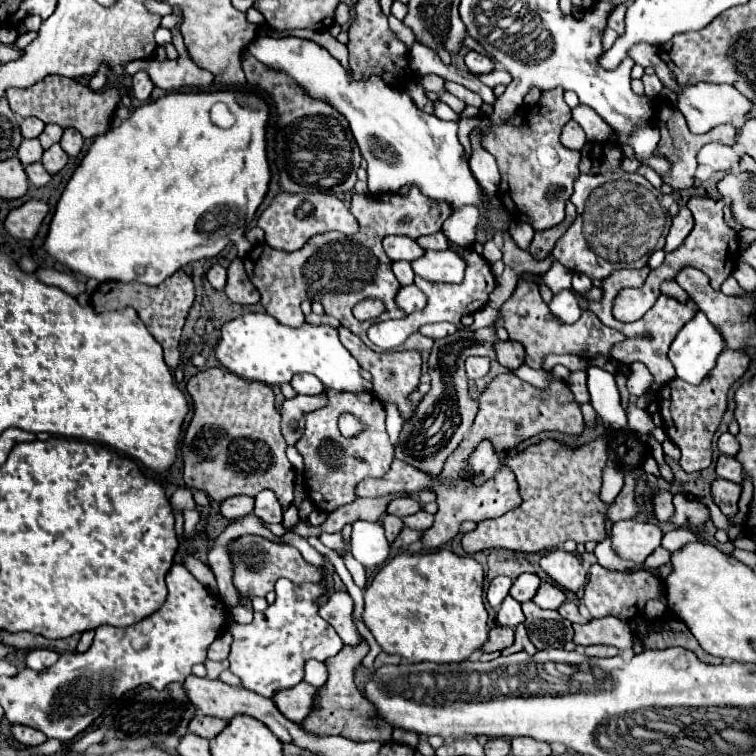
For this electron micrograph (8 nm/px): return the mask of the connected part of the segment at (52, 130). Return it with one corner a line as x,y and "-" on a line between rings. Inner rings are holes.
48,124
46,128
44,128
44,132
40,134
40,144
42,144
42,148
50,148
52,144
56,144
56,142
60,142
60,138
62,138
62,128
60,126
56,126
56,124

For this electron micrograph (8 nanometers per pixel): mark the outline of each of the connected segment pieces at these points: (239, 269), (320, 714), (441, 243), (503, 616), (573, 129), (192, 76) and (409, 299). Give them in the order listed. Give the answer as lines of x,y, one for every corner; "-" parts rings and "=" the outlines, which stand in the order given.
234,258
228,266
228,282
226,282
224,292
236,304
256,304
256,302
260,302
260,294
252,286
252,282
248,280
240,258
=
362,640
356,646
344,646
336,656
324,662
328,668
328,680
322,688
318,688
318,694
314,698
314,706
308,718
300,722
304,732
316,734
316,736
344,736
344,738
360,740
360,742
364,740
378,740
380,744
392,742
392,728
372,718
372,704
364,700
362,692
354,684
354,668
362,662
362,658
368,652
370,652
370,646
366,640
=
442,232
420,236
416,242
424,250
448,250
448,238
=
508,596
508,598
502,602
500,610
498,610
498,622
500,622
502,626
510,626
510,628
514,628
514,626
518,626
520,622
524,622
524,614
522,614
520,602
516,602
512,596
=
570,120
570,122
564,126
560,140
562,140
564,146
568,146
568,148
572,148
572,150
582,150
582,146
586,144
586,134
584,134
584,130
580,128
578,122
=
174,14
162,16
160,26
170,28
174,34
174,46
178,50
178,58
176,60
166,60
166,62
158,62
158,60
132,60
124,64
124,72
126,74
136,74
140,68
148,72
150,80
154,82
154,86
162,88
162,90
178,90
184,86
192,86
192,88
208,88
212,84
212,74
200,66
196,66
186,52
186,46
182,42
182,36
178,32
178,24
180,24
180,16
=
414,284
400,286
394,300
396,300
396,306
400,306
400,310
404,310
404,314
422,310
426,306
426,296

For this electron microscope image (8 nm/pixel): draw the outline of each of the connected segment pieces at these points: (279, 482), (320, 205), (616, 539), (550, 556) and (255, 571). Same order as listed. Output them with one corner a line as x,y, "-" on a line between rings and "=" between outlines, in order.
210,368
196,372
186,390
194,400
194,418
182,444
186,486
204,490
216,502
236,494
256,496
268,488
288,508
292,488
284,486
284,474
292,474
292,464
284,454
286,442
280,432
280,412
274,406
272,388
262,382
248,382
226,368
=
282,192
282,194
278,194
272,200
272,204
260,214
258,226
266,234
266,244
270,244
272,248
278,248
278,250
286,250
286,252
302,248
306,244
306,240
314,234
338,230
346,236
352,236
360,228
356,218
352,216
348,206
340,198
336,198
332,194
322,194
322,192
314,192
314,194
286,194
286,192
=
620,520
612,524
610,540
612,540
612,550
620,558
642,564
646,556
660,546
662,530
658,524
650,522
=
560,548
544,554
540,566
558,586
568,592
576,594
586,582
586,568
582,566
582,562
574,554
568,554
=
246,534
228,544
228,552
232,558
232,568
234,568
234,588
238,590
240,602
246,604
252,600
252,596
266,596
270,590
274,590
274,584
278,578
288,578
296,586
308,584
308,582
320,582
322,574
310,566
302,554
294,546
284,546
284,544
274,544
258,534

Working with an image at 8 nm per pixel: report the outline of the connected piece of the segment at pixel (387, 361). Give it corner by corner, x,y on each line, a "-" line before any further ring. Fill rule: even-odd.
340,326
338,332
340,332
340,342
348,348
348,352
360,362
360,366
364,370
368,370
372,374
372,384
374,384
376,398
380,398
384,402
398,404
398,410
400,410
402,418
410,418
412,412
414,412
414,406
412,406
412,402
408,402
406,396
410,392
414,392
416,386
418,386
418,378
420,378
420,370
422,370
420,352
416,352
416,350
410,350
410,352
374,352
356,334
352,334
344,326

